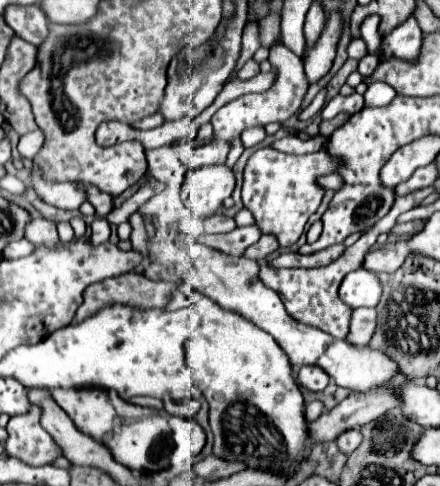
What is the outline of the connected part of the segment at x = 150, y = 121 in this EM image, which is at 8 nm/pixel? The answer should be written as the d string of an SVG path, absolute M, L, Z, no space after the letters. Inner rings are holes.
M156 112L156 114L152 114L152 116L146 116L146 118L138 120L138 122L132 122L130 126L132 126L132 128L140 128L140 130L148 130L148 128L160 126L162 122L164 122L164 116L162 116L160 112Z

